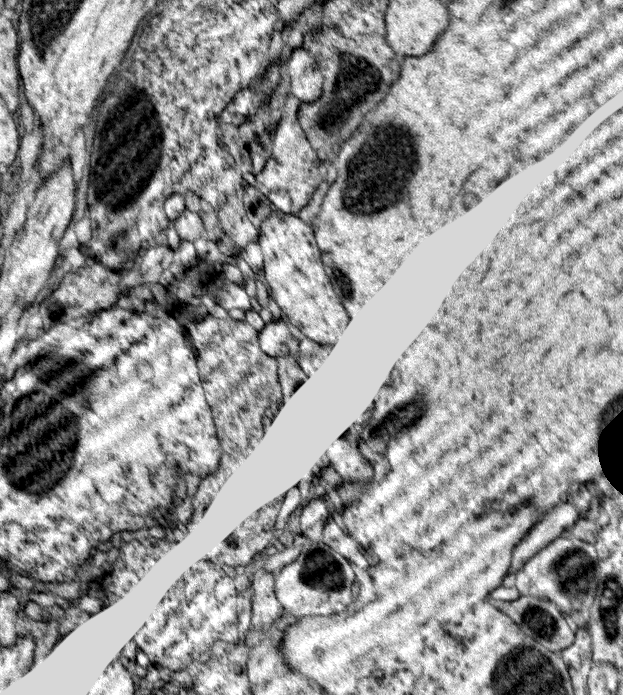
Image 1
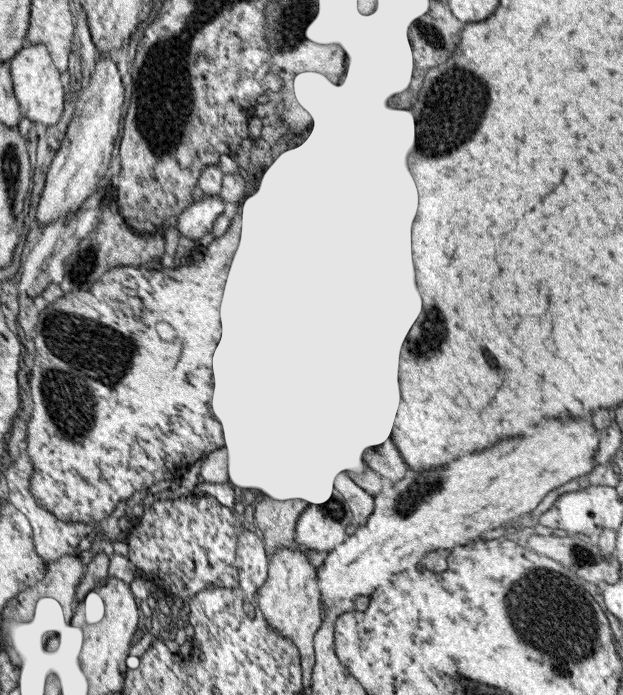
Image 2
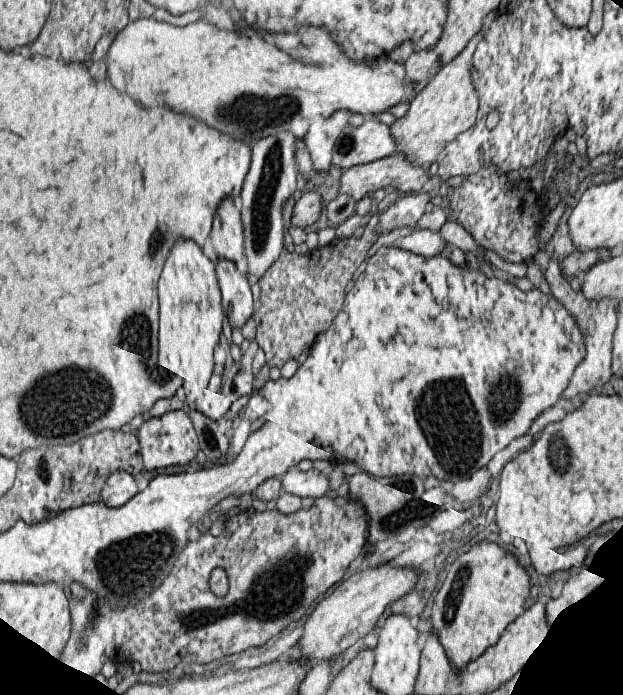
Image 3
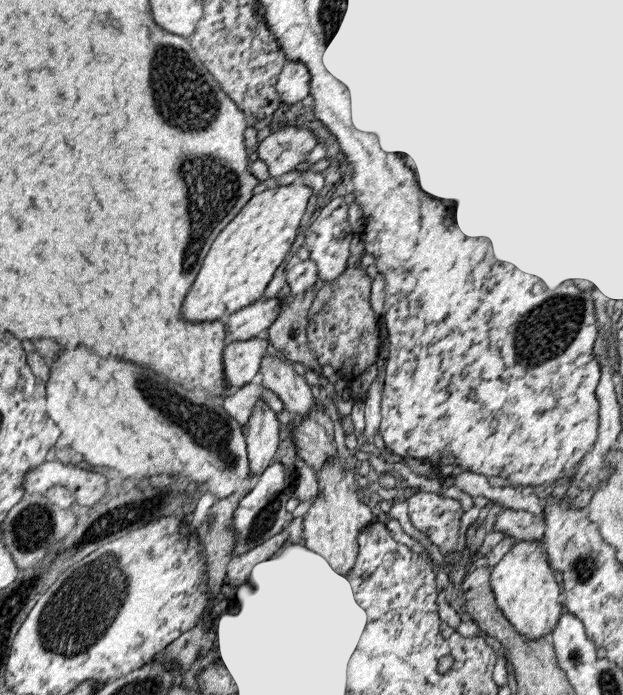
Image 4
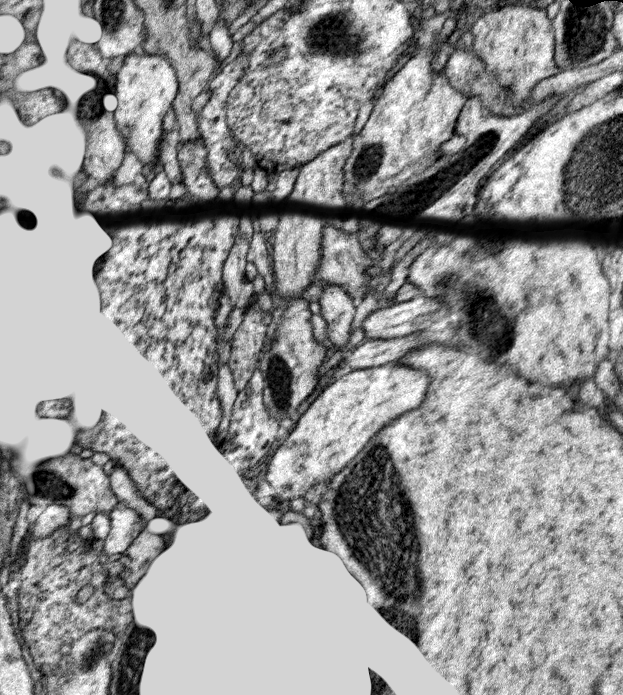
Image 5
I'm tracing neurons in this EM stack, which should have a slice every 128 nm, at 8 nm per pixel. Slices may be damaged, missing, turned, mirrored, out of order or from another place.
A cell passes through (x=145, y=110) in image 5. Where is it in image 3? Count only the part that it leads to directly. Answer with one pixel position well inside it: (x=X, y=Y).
(x=615, y=213)

